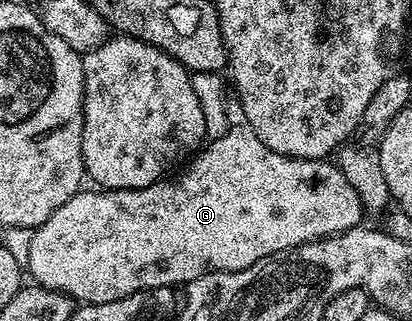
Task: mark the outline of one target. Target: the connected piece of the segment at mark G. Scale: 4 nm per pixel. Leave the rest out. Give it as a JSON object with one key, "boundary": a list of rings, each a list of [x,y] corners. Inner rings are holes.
{"boundary":[[[245,123],[231,124],[225,133],[215,136],[178,175],[179,177],[175,181],[163,179],[156,182],[155,185],[149,185],[143,189],[102,189],[101,191],[94,191],[98,193],[79,191],[72,199],[68,199],[68,203],[64,203],[64,207],[56,210],[43,225],[38,226],[37,229],[31,232],[30,250],[28,251],[29,276],[31,273],[34,276],[31,278],[42,288],[51,289],[57,293],[65,293],[67,297],[82,305],[112,303],[125,297],[131,297],[132,294],[139,293],[142,289],[155,289],[161,285],[171,287],[179,285],[178,287],[182,287],[189,282],[195,281],[197,277],[205,273],[231,273],[237,269],[247,269],[252,267],[252,263],[270,257],[274,253],[303,245],[309,241],[316,241],[319,237],[333,237],[349,229],[359,228],[363,224],[364,210],[360,195],[356,195],[352,183],[348,183],[348,179],[344,179],[344,175],[333,160],[309,161],[299,157],[280,155],[276,151],[269,149],[264,143],[260,143],[256,131],[252,131],[252,127]]]}

